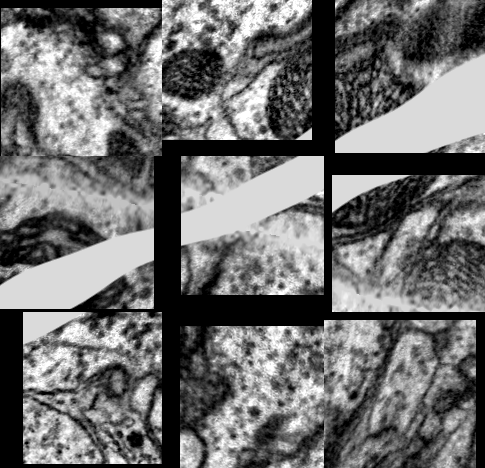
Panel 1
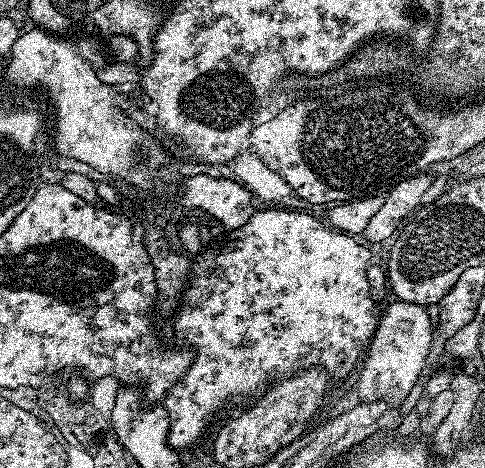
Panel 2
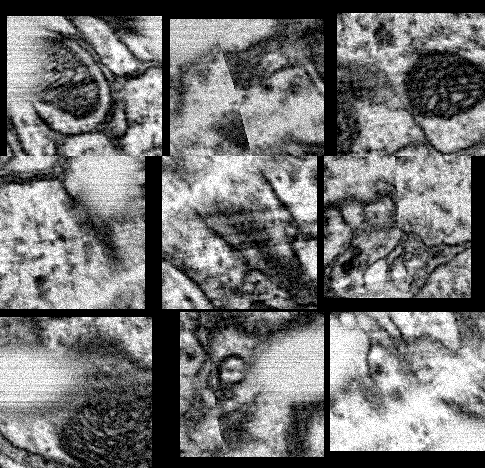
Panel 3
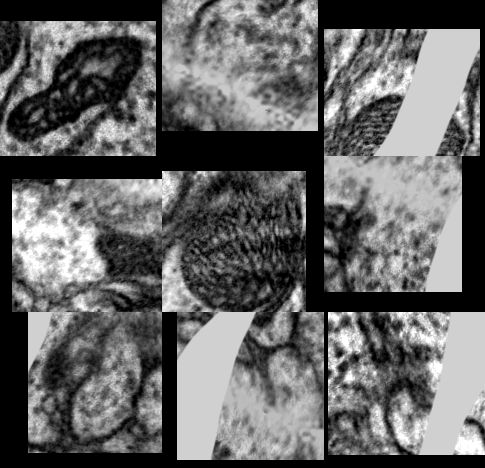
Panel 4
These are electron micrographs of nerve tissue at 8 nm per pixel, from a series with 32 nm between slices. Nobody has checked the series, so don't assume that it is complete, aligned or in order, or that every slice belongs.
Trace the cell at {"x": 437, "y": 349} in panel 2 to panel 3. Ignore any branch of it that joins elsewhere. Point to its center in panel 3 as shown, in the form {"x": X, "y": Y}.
{"x": 37, "y": 142}

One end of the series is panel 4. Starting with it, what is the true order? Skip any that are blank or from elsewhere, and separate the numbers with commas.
4, 1, 2, 3

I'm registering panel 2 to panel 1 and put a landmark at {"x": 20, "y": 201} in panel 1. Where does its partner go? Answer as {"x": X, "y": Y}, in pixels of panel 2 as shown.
{"x": 24, "y": 227}

